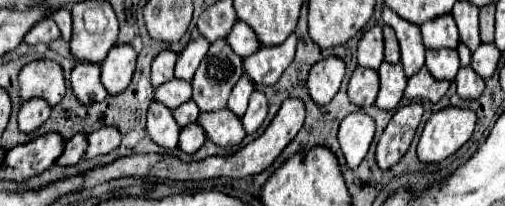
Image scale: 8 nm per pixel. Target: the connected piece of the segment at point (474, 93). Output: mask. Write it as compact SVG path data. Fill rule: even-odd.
M460 67L456 75L456 85L458 85L458 95L462 99L478 99L484 91L484 79L478 77L470 67Z

